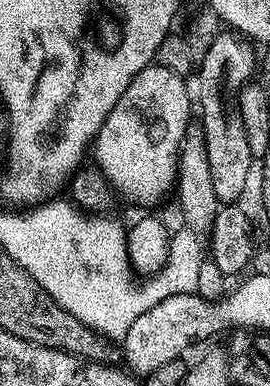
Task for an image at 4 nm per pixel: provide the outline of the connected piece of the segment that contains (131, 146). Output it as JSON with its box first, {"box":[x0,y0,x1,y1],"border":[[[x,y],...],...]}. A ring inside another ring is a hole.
{"box":[92,65,192,209],"border":[[[157,65],[145,67],[120,93],[120,101],[112,105],[112,113],[104,121],[98,134],[92,140],[92,155],[97,170],[102,172],[111,188],[119,196],[122,195],[130,203],[139,203],[142,209],[150,209],[153,203],[158,203],[166,194],[173,192],[178,177],[178,150],[186,132],[186,126],[191,123],[192,91],[186,88],[187,80],[181,75],[172,73],[172,69],[164,69]]]}

